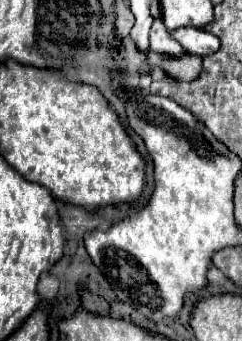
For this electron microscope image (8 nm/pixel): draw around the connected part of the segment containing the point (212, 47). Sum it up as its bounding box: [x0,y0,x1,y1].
[174,27,220,55]

